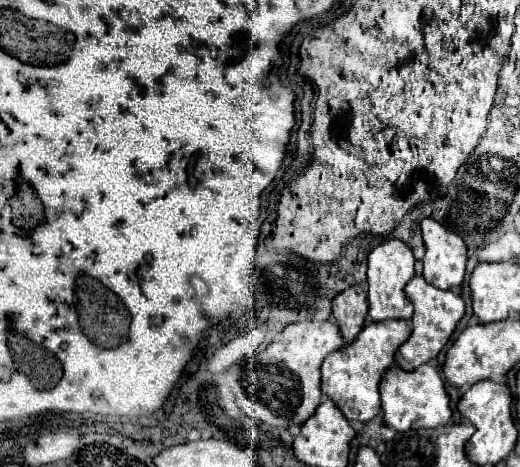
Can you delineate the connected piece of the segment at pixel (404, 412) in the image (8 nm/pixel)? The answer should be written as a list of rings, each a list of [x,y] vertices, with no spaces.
[[[423,364],[411,372],[399,366],[391,366],[379,384],[379,392],[383,420],[389,428],[397,432],[407,432],[409,428],[437,428],[447,424],[451,418],[449,396],[443,388],[439,372],[431,364]]]

